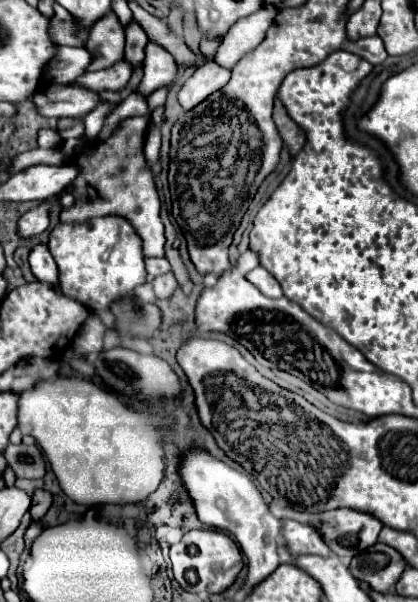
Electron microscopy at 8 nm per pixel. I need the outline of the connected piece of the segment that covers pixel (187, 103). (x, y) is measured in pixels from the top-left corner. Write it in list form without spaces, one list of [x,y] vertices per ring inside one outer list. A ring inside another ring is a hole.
[[[204,62],[202,68],[198,68],[180,88],[178,102],[184,108],[184,112],[192,110],[192,106],[198,106],[204,102],[214,90],[222,90],[226,82],[230,80],[230,70],[220,68],[216,62]]]

